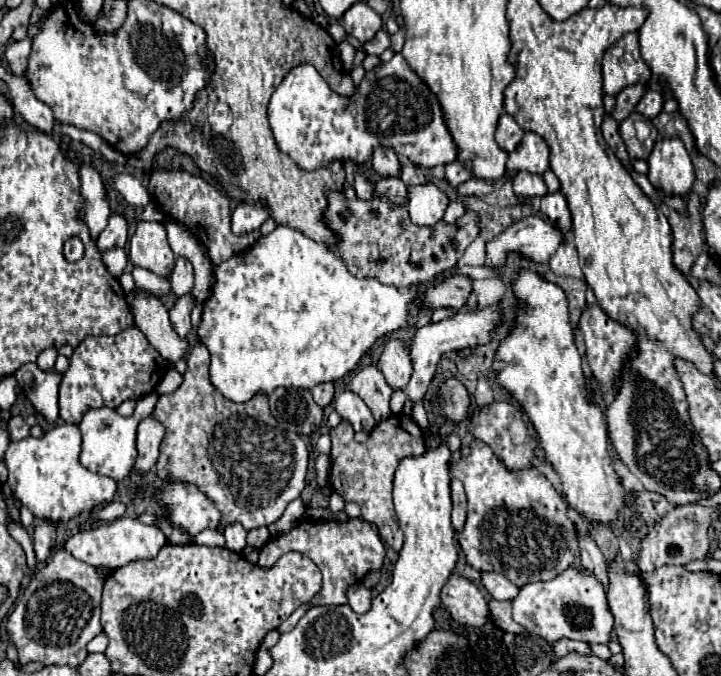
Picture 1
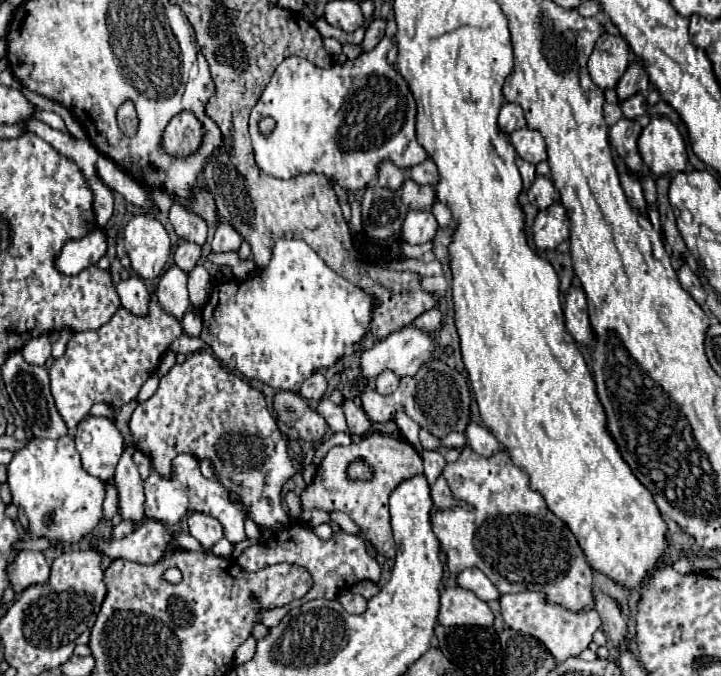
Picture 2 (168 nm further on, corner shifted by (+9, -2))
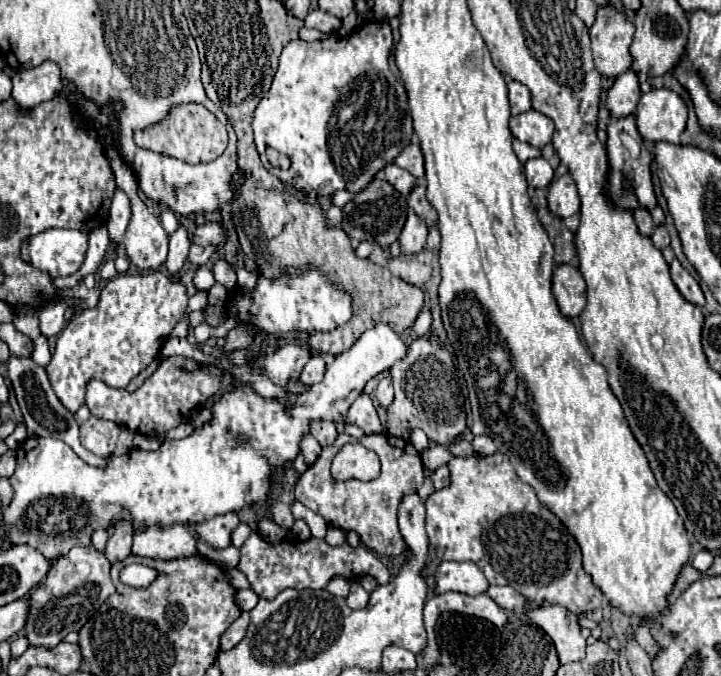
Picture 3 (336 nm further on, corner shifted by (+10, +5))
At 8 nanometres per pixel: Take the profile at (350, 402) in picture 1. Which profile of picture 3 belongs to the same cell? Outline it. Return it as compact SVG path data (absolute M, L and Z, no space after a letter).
M360 394L354 400L354 404L348 410L346 422L360 426L366 434L382 434L384 432L384 426L380 422L378 412L376 412L376 408L372 404L372 398L368 394Z

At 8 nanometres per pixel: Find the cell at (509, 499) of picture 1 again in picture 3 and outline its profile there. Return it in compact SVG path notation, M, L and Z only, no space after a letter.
M496 452L492 456L454 458L448 468L450 484L436 490L426 500L426 532L430 546L440 560L474 562L490 584L508 584L520 592L528 600L528 610L560 604L568 612L580 614L606 606L606 598L598 592L598 588L594 588L590 576L582 568L582 554L576 540L566 532L564 524L538 502L530 484L524 484L516 476L506 454Z

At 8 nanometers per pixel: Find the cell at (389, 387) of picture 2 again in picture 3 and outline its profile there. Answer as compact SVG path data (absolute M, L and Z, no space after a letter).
M390 378L380 380L380 384L378 384L378 388L376 388L376 400L378 400L380 408L384 408L384 410L392 404L392 400L394 400L394 390L392 390L392 380L390 380Z

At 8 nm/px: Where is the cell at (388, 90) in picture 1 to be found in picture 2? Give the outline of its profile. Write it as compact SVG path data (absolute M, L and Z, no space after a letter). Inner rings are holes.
M383 37L373 51L363 53L357 59L347 61L345 65L335 63L329 69L321 69L301 57L287 57L277 67L271 83L265 87L249 119L255 161L261 171L277 179L291 179L301 173L321 173L327 175L331 181L337 181L343 189L359 191L365 189L377 177L377 161L387 159L401 169L411 169L423 163L427 159L427 151L419 145L415 137L417 103L407 87L407 81L393 65L387 63L389 49L391 41ZM263 117L273 117L277 123L269 135L261 135L257 129L257 123Z

